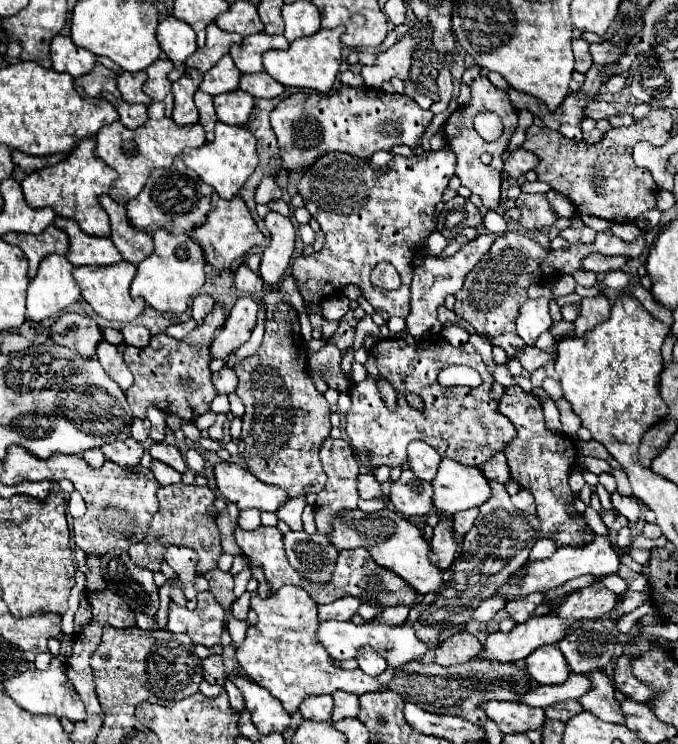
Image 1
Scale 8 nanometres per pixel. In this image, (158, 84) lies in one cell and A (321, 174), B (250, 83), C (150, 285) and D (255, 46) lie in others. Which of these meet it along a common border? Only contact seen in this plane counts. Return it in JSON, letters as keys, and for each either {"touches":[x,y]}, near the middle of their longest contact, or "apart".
{"A":"apart","B":"apart","C":"apart","D":"apart"}

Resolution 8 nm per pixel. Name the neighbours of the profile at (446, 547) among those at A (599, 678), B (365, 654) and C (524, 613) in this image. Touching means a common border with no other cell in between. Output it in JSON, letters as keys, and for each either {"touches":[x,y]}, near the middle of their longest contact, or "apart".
{"A":"apart","B":"apart","C":"apart"}

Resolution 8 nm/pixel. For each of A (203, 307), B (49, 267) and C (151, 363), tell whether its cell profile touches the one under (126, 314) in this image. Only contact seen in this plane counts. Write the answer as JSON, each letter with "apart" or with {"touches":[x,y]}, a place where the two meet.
{"A":"apart","B":{"touches":[77,283]},"C":"apart"}

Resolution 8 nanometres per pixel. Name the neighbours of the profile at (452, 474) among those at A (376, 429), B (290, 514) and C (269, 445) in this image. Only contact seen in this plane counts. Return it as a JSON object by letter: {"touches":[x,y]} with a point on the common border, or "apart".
{"A":{"touches":[461,462]},"B":"apart","C":"apart"}

